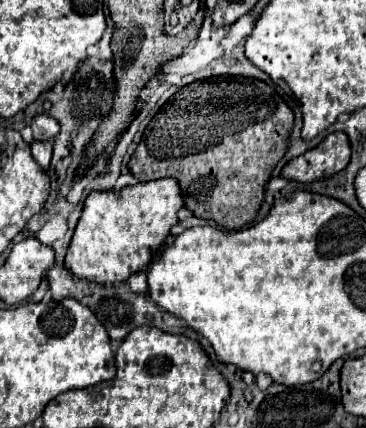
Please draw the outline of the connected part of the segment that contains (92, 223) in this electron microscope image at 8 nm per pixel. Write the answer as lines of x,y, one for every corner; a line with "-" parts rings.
174,178
138,182
120,192
90,192
68,246
64,266
74,276
90,282
126,282
128,276
140,272
152,262
154,254
170,234
170,228
178,224
178,210
182,206
184,202

